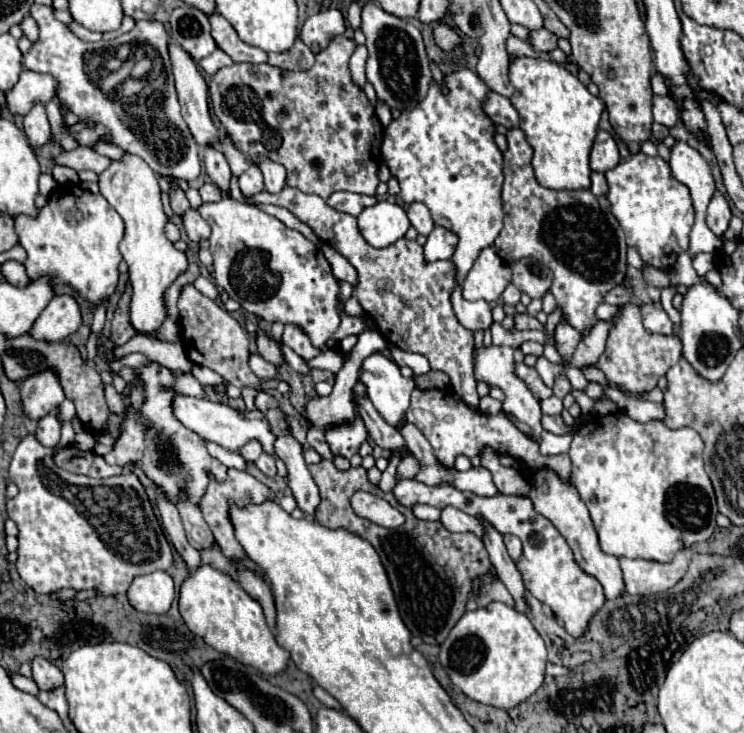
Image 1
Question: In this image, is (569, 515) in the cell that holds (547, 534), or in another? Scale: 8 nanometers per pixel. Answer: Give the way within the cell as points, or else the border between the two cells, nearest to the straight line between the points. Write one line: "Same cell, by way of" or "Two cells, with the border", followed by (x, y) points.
Two cells, with the border (529, 497), (538, 514), (548, 518), (556, 527), (556, 530), (566, 539), (568, 546), (570, 546), (574, 553), (578, 566), (586, 573)

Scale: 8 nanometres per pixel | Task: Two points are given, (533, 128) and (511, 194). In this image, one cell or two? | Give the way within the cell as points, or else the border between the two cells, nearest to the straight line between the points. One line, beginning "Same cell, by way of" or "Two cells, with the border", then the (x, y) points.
Two cells, with the border (519, 127), (526, 135), (528, 144), (533, 148), (533, 171), (536, 180), (542, 186), (559, 191), (590, 189)

